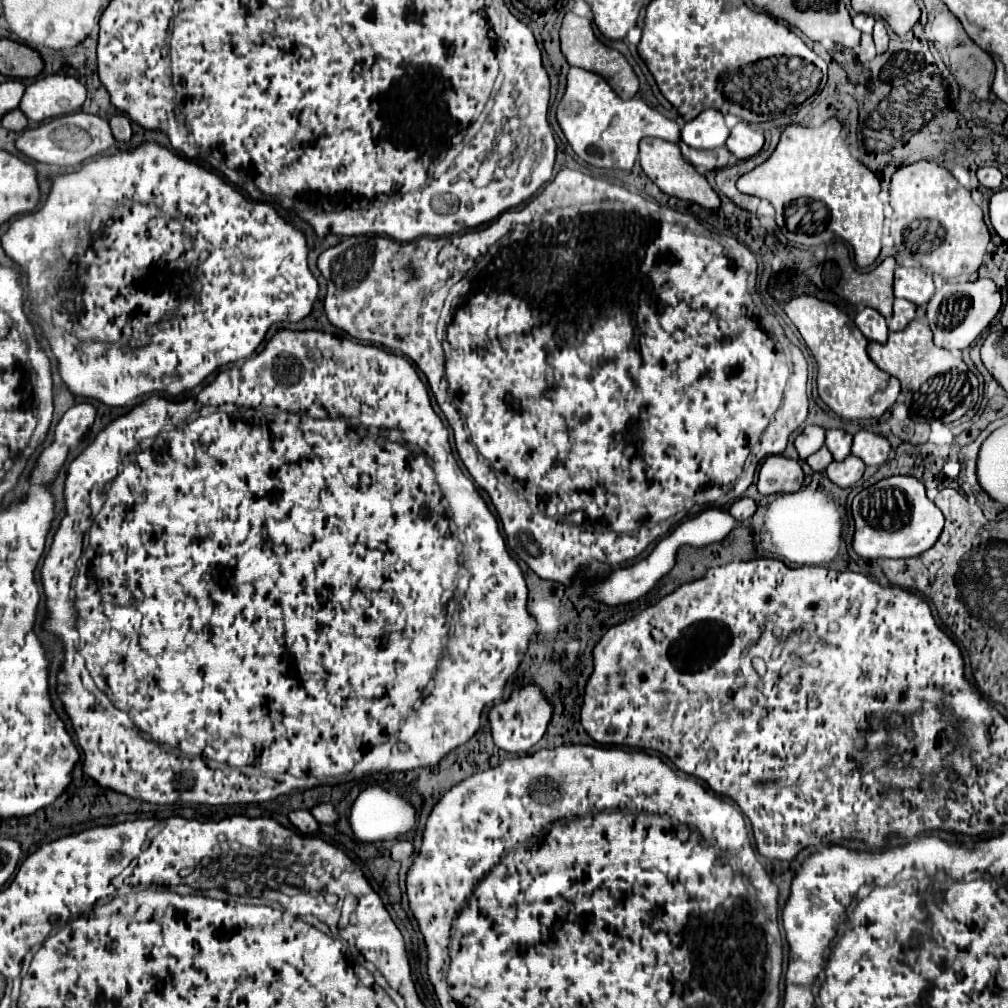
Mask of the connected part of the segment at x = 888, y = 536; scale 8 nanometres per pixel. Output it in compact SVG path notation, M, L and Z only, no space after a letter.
M912 476L884 478L854 496L854 538L852 548L862 558L912 558L932 548L942 532L944 516L926 498L924 486Z

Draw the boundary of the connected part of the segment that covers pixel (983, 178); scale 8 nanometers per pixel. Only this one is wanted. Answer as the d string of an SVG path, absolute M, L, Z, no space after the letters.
M994 166L979 168L976 172L978 181L988 189L998 189L1002 183L1002 173Z

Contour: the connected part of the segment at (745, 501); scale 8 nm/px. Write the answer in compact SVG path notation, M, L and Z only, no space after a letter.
M740 498L730 506L730 514L736 520L748 520L756 512L756 502L752 498Z

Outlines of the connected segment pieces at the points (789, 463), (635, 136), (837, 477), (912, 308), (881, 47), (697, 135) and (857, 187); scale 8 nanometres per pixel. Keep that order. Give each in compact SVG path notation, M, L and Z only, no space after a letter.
M768 456L758 472L758 492L770 494L790 494L798 492L804 482L804 472L796 460L784 456Z
M570 66L566 94L558 104L556 116L574 152L596 168L630 170L638 156L638 142L644 136L654 136L668 142L680 140L680 128L674 120L668 120L640 98L622 100L602 76L576 66Z
M850 454L850 456L848 456L846 460L842 460L842 462L836 462L836 460L834 460L832 464L828 464L826 474L828 474L828 478L830 478L834 484L846 488L846 486L854 484L854 482L864 474L864 462L862 462L858 456Z
M896 300L894 302L894 314L888 322L888 328L890 330L902 330L916 318L924 318L924 308L912 304L908 300Z
M878 20L874 26L874 42L876 42L878 54L884 54L888 48L888 32L886 32L886 26L882 20Z
M704 110L694 120L686 122L682 128L682 142L690 148L718 148L724 146L728 138L728 128L724 118L716 110Z
M836 118L826 120L818 128L788 126L774 154L744 174L736 186L744 194L772 202L776 208L776 224L790 242L818 246L838 238L854 248L856 264L868 268L876 262L882 246L884 204L878 198L880 180L862 162L850 156L840 130L842 126Z

